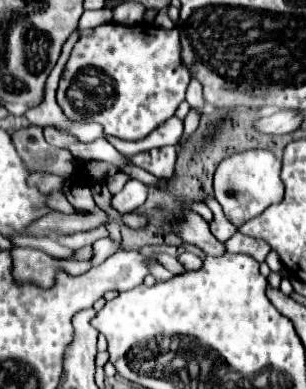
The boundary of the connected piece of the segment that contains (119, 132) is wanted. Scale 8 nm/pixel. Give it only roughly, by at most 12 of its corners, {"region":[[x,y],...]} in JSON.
{"region":[[101,24],[63,70],[71,122],[141,140],[191,80],[177,28]]}

